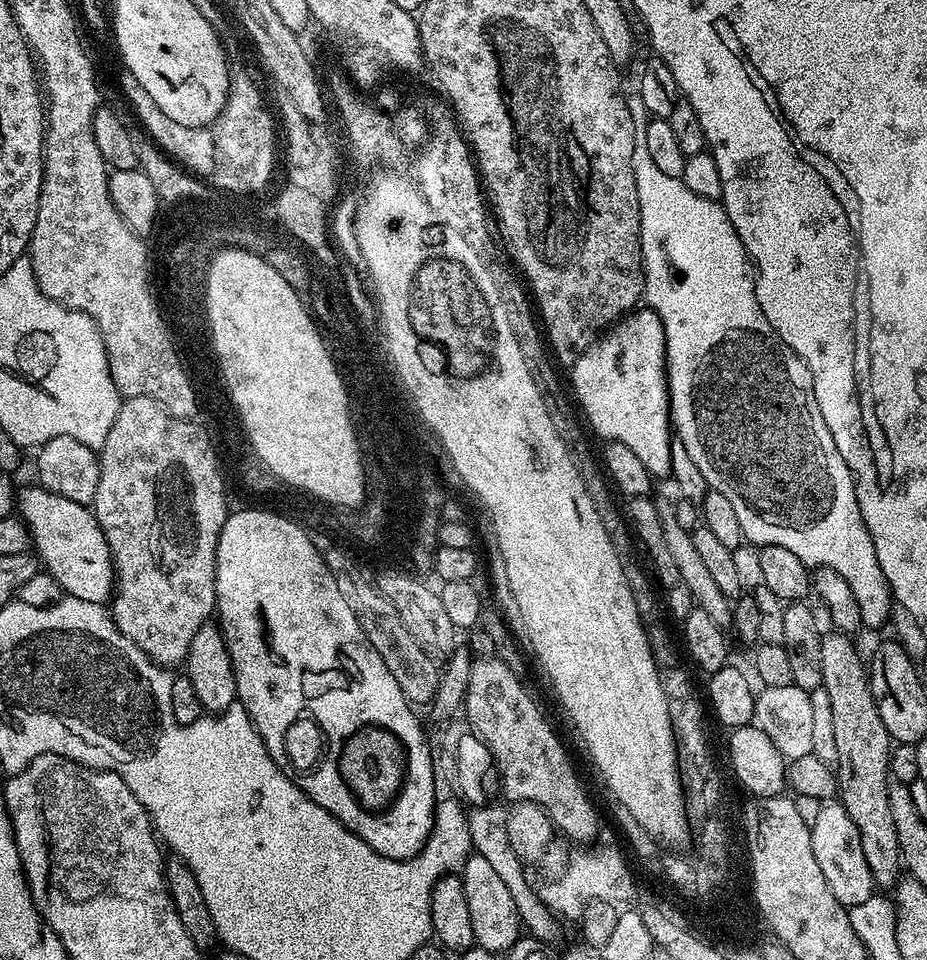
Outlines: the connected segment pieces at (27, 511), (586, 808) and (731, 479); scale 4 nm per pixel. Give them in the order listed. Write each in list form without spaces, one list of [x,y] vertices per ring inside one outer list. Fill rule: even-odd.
[[[39,486],[19,489],[14,500],[18,515],[27,525],[32,535],[32,548],[40,555],[43,571],[49,572],[58,582],[61,593],[65,597],[73,596],[82,602],[94,602],[107,605],[111,601],[114,591],[114,573],[112,571],[112,551],[96,521],[96,513],[87,504],[70,502],[70,498],[62,498],[62,494],[54,494],[50,490]]]
[[[497,658],[477,659],[475,663],[473,663],[472,669],[470,670],[469,686],[465,691],[462,705],[463,715],[466,717],[468,725],[472,728],[473,732],[475,732],[476,735],[484,741],[484,744],[490,750],[492,761],[496,763],[496,770],[500,773],[500,786],[503,795],[508,795],[511,799],[510,801],[512,802],[531,800],[538,806],[544,808],[545,813],[549,816],[555,827],[559,829],[561,833],[564,831],[570,839],[577,840],[577,845],[591,845],[593,843],[591,840],[594,839],[600,832],[600,816],[598,813],[596,813],[596,808],[594,805],[592,805],[592,800],[590,797],[588,797],[588,792],[586,789],[584,789],[584,784],[582,781],[580,781],[580,776],[578,773],[576,773],[576,768],[574,765],[572,765],[572,760],[570,757],[568,757],[568,752],[566,749],[564,749],[563,742],[556,737],[556,732],[550,725],[548,725],[548,720],[546,717],[544,717],[543,710],[536,705],[535,698],[532,697],[526,689],[524,689],[524,684],[522,681],[524,680],[521,679],[519,675],[516,675],[514,670],[510,670],[509,666],[504,665],[503,662]]]
[[[634,92],[626,98],[627,108],[634,123],[634,153],[633,161],[634,178],[638,186],[638,202],[640,203],[640,253],[644,263],[644,295],[643,303],[658,314],[658,318],[664,327],[666,338],[666,354],[664,362],[668,378],[668,394],[670,397],[670,420],[674,425],[675,435],[686,446],[690,458],[698,465],[698,470],[706,478],[709,489],[718,494],[726,494],[726,499],[734,505],[738,517],[738,523],[742,525],[742,534],[750,545],[763,546],[777,544],[786,546],[786,550],[798,554],[802,562],[809,566],[829,568],[837,572],[850,586],[850,594],[854,596],[854,602],[858,602],[858,614],[861,625],[866,629],[876,628],[888,620],[888,611],[894,608],[892,592],[888,588],[886,578],[882,574],[882,566],[878,566],[878,554],[874,554],[874,542],[872,535],[866,530],[862,522],[862,510],[858,510],[858,498],[856,487],[852,481],[852,471],[846,466],[842,454],[838,454],[838,446],[834,446],[834,438],[822,419],[822,410],[818,410],[818,398],[814,398],[814,378],[812,372],[782,342],[782,338],[770,326],[766,314],[762,314],[762,306],[758,306],[756,297],[756,276],[754,265],[748,258],[748,252],[742,246],[730,218],[726,214],[723,203],[700,197],[694,191],[688,189],[681,178],[670,178],[654,166],[650,159],[650,153],[646,151],[646,126],[649,122],[648,111],[644,101],[638,92]]]

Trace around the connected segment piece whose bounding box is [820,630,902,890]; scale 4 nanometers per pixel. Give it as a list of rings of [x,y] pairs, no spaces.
[[[839,630],[825,631],[822,642],[822,686],[830,694],[830,710],[834,717],[834,739],[838,746],[838,800],[843,804],[846,814],[850,814],[858,834],[862,838],[862,854],[866,854],[866,866],[870,866],[872,883],[877,889],[895,889],[902,876],[902,853],[898,834],[894,826],[894,814],[890,814],[890,737],[882,718],[878,715],[878,706],[874,702],[872,687],[868,681],[866,660],[860,657],[851,635]]]

